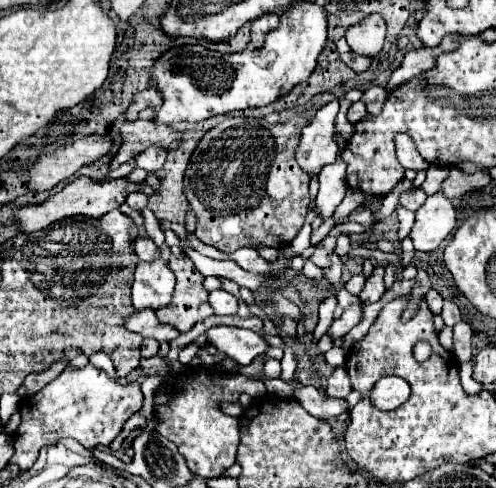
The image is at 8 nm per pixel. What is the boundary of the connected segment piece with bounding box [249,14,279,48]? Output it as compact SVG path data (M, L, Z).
M265 14L265 16L257 18L257 20L251 20L251 46L249 48L261 48L263 36L269 30L277 28L277 24L279 24L279 16L277 14Z

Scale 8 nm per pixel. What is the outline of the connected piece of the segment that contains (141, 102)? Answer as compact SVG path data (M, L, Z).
M147 88L147 90L137 92L137 94L133 96L133 102L129 104L129 108L127 108L127 112L125 112L125 118L127 118L127 120L135 120L137 114L139 114L143 108L159 110L161 104L163 104L161 94L159 94L157 90L153 90L153 88Z

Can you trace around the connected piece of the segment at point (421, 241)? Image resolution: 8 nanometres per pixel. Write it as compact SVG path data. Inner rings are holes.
M443 192L427 196L425 204L415 214L417 218L409 236L413 238L415 250L421 252L435 250L453 232L457 224L455 206Z

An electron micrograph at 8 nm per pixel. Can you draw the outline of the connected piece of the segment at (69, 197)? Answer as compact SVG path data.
M79 176L79 178L75 178L73 182L67 182L65 188L63 188L59 194L47 198L45 202L25 204L25 206L15 208L15 218L13 218L13 220L15 220L15 226L17 226L21 232L29 234L29 232L43 230L43 228L47 228L49 224L53 224L53 222L57 222L57 220L63 220L63 218L67 218L67 216L75 216L75 214L99 218L99 216L103 216L105 212L109 212L109 210L113 210L113 208L119 208L119 206L125 202L127 194L137 192L137 190L139 190L139 186L137 186L137 184L131 184L131 182L125 180L125 178L97 184L97 182L93 182L91 178Z

